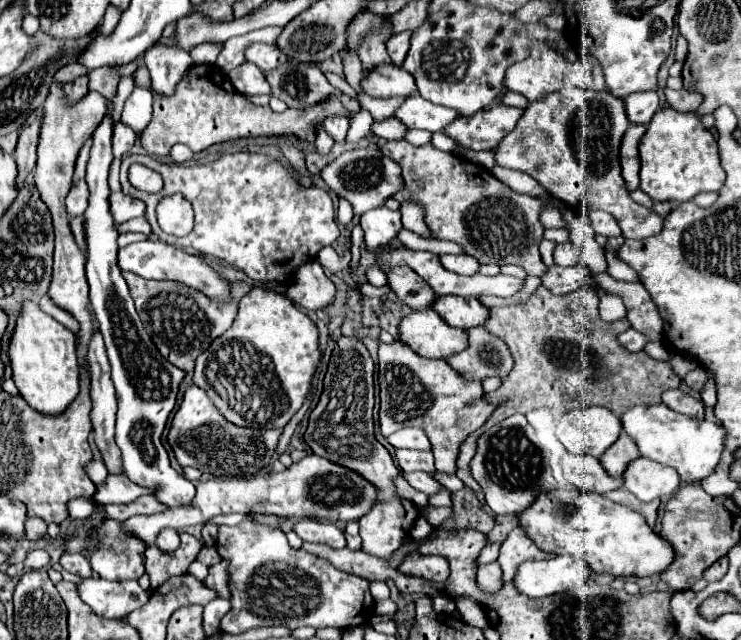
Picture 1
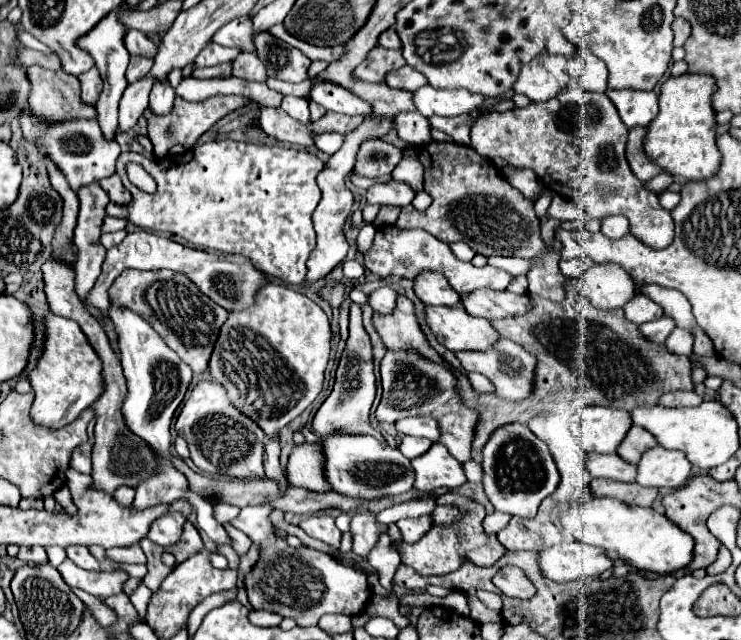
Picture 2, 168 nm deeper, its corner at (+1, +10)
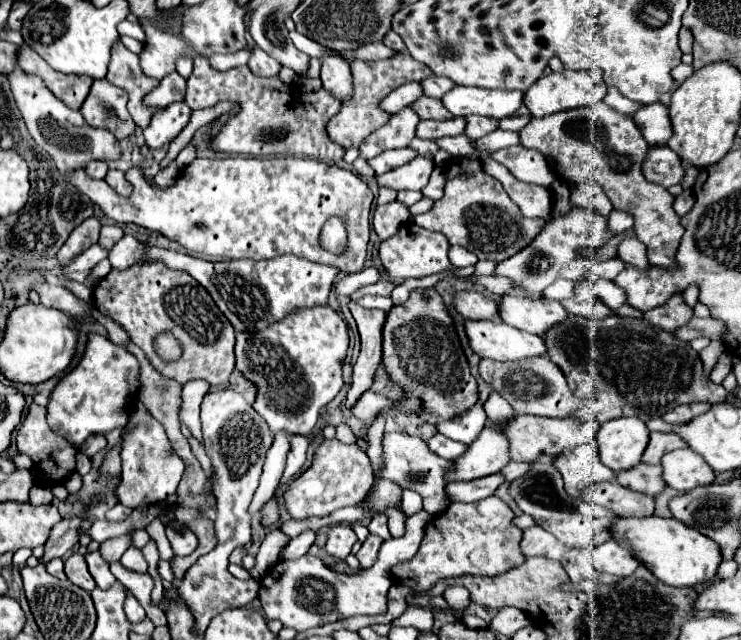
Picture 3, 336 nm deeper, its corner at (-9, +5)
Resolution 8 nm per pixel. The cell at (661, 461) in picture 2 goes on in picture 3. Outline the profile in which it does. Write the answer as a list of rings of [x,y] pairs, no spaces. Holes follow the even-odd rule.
[[[673,450],[667,452],[661,460],[663,480],[669,488],[679,492],[689,492],[697,486],[707,486],[715,480],[713,468],[693,450]]]

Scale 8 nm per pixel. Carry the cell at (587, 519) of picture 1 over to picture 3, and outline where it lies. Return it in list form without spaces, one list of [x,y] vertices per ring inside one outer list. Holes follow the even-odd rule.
[[[625,518],[619,522],[619,534],[615,534],[615,540],[623,542],[623,546],[629,546],[641,564],[669,586],[693,588],[709,584],[717,576],[717,568],[723,562],[721,548],[715,540],[703,536],[695,528],[689,528],[675,518]]]

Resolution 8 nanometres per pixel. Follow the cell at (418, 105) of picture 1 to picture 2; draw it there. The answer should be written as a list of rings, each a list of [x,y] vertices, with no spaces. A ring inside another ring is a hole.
[[[423,85],[421,89],[417,89],[413,93],[415,109],[427,119],[433,115],[455,117],[455,115],[471,113],[473,109],[481,109],[483,101],[485,99],[481,95],[473,95],[465,89],[439,91],[439,89],[433,89],[429,85]]]

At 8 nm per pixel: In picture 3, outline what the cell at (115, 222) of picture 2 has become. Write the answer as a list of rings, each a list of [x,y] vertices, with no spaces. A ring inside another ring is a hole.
[[[103,226],[101,234],[99,234],[99,246],[105,250],[111,250],[113,244],[123,236],[123,230],[119,226]]]

